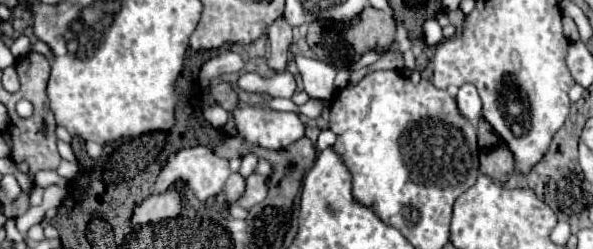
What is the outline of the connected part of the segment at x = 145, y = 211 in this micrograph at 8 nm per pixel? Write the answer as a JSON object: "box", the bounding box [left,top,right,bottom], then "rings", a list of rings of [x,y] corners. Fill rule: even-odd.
{"box":[133,186,183,224],"rings":[[[183,186],[171,188],[171,192],[159,194],[159,196],[149,196],[141,206],[137,206],[133,214],[133,224],[147,224],[163,218],[171,218],[179,214],[179,208],[183,204],[181,200],[181,190]]]}

